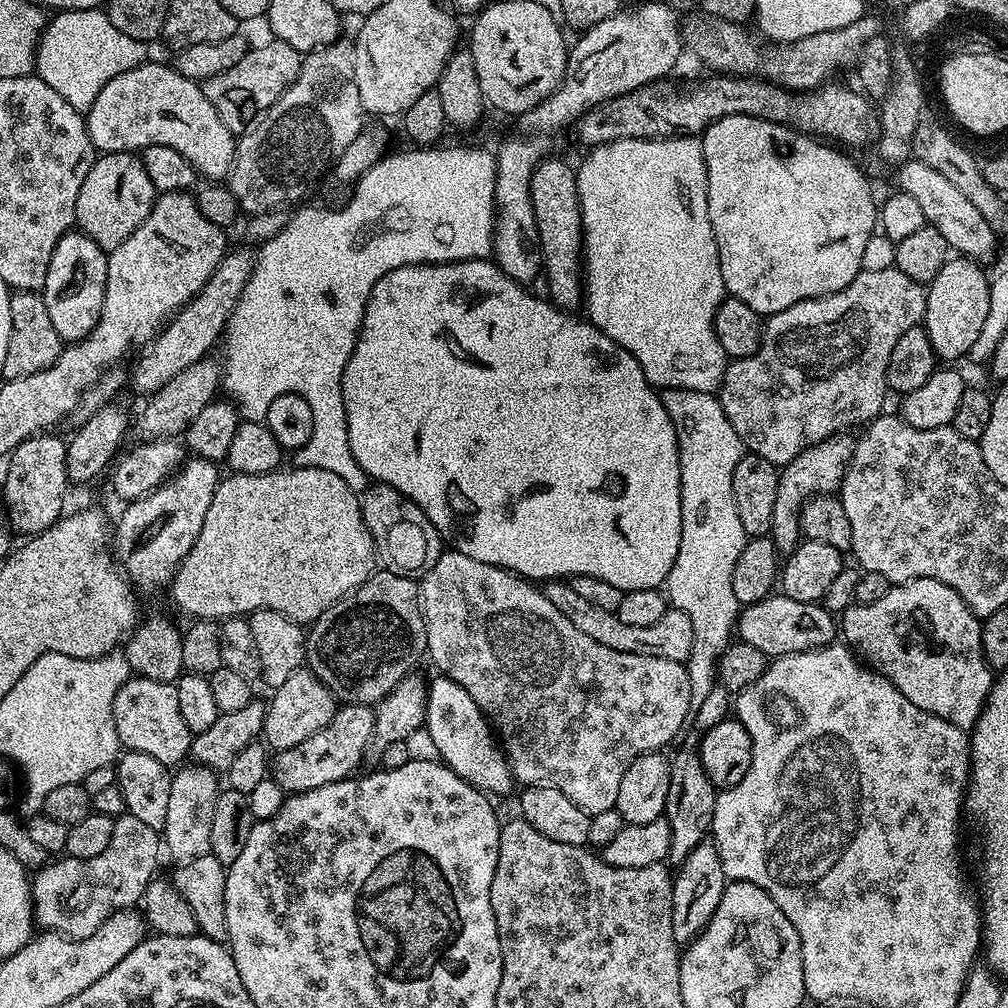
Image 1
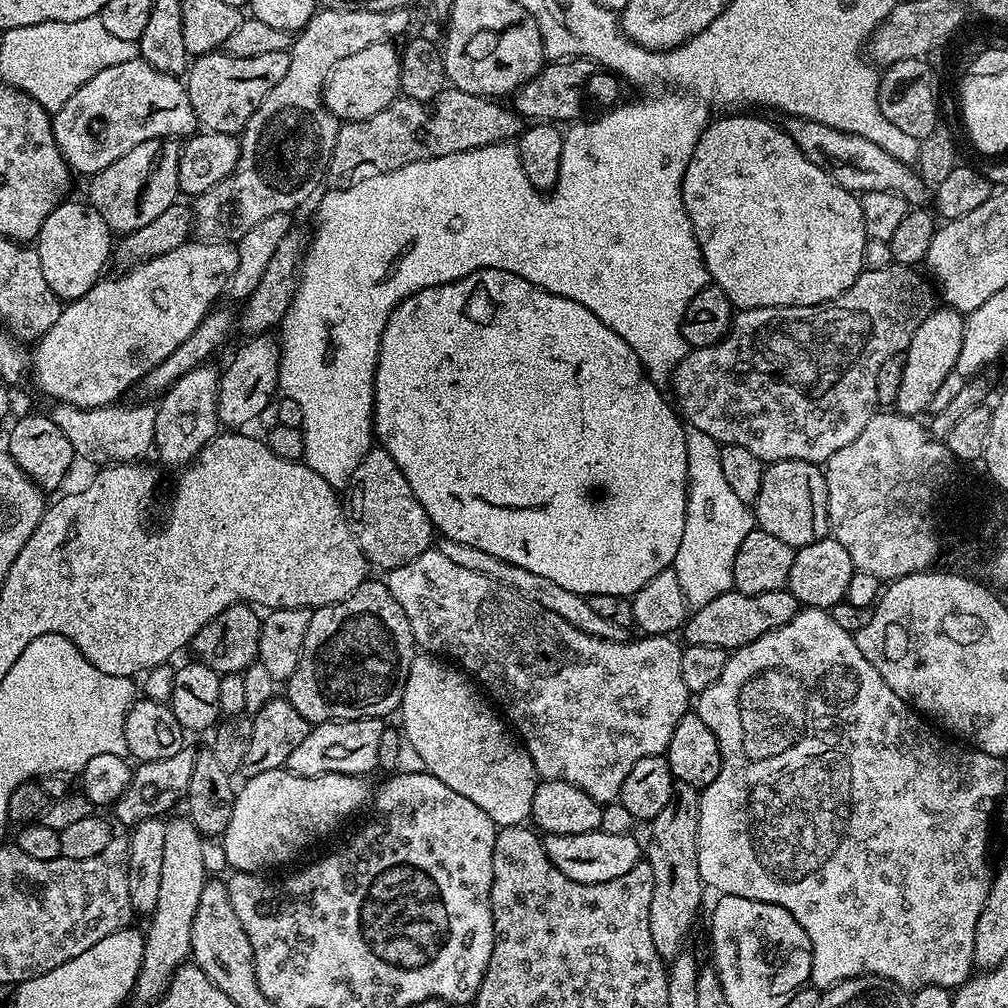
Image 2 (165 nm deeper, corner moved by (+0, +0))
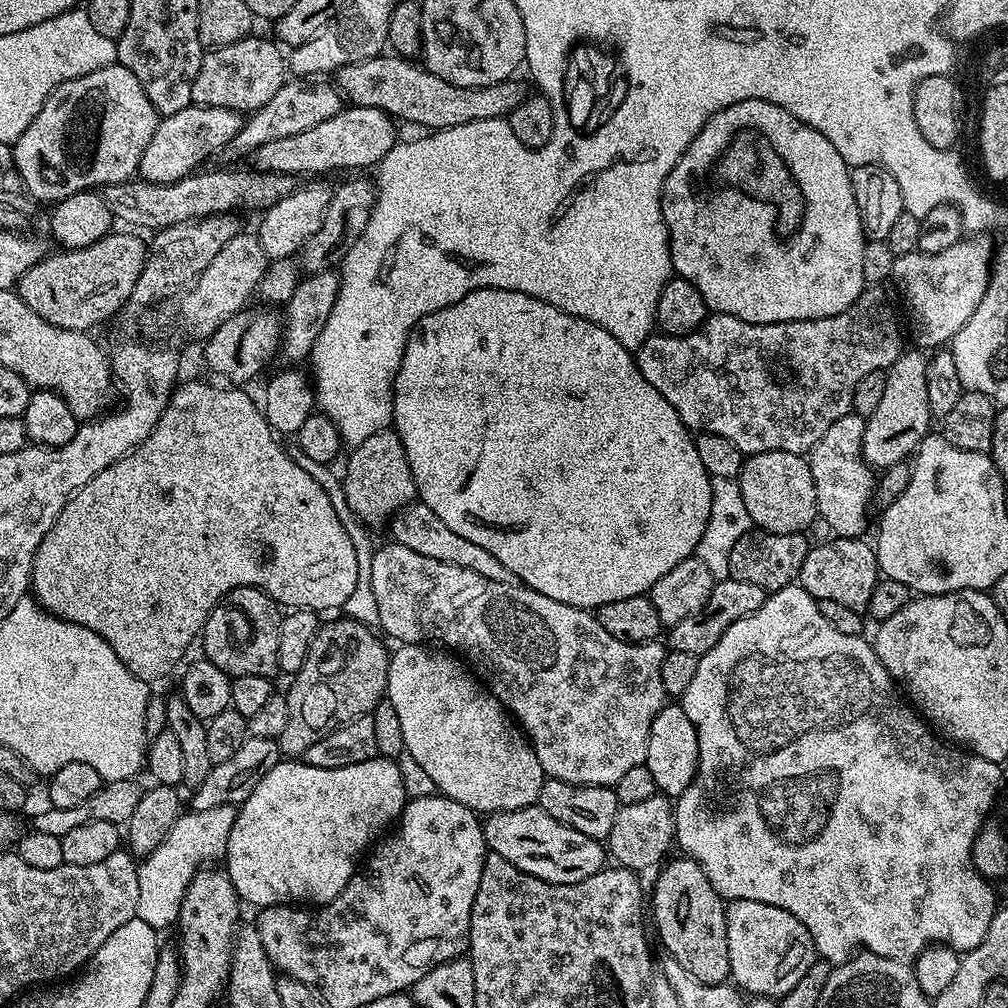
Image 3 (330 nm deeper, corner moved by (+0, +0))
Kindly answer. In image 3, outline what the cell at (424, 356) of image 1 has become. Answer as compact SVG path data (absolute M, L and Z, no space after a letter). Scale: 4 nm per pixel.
M479 288L466 294L466 298L458 298L458 302L423 316L408 335L400 369L394 378L392 424L406 450L417 497L454 534L462 534L474 546L482 546L482 550L494 554L523 587L546 594L554 602L566 602L566 606L595 610L606 602L618 602L618 598L651 593L654 582L662 574L670 574L678 562L695 553L710 518L712 477L706 466L702 466L702 458L698 458L693 433L682 422L678 410L642 378L635 355L614 334L602 330L602 326L566 314L558 306L550 306L530 294L509 288Z

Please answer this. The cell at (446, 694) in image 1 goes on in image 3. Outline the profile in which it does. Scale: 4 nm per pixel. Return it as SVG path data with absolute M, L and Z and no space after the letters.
M405 644L397 649L397 652L391 653L388 661L386 699L394 706L398 719L402 721L404 751L414 754L430 778L434 778L437 793L449 796L454 802L462 802L462 806L471 808L477 814L533 807L540 799L546 777L528 743L528 737L508 709L473 675L463 659L444 650L435 652L432 646L424 644Z

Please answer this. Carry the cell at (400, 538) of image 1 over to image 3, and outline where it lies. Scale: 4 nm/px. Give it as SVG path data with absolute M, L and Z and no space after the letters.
M391 427L382 429L378 434L370 434L370 438L366 438L366 442L362 442L362 446L351 449L347 454L349 455L348 473L343 473L342 476L344 493L346 494L346 502L350 502L350 510L354 510L354 514L362 523L369 526L387 525L396 513L417 499L414 474L410 470L406 450L402 446L399 434Z

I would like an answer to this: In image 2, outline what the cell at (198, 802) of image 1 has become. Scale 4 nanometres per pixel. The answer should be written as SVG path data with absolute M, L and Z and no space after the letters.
M183 815L175 816L166 823L166 846L162 850L162 883L158 886L158 906L150 914L152 925L146 928L144 957L134 989L134 1000L148 1006L155 1005L164 995L172 976L191 957L194 914L198 914L198 902L202 898L206 879L202 858L205 837L200 835L192 820Z

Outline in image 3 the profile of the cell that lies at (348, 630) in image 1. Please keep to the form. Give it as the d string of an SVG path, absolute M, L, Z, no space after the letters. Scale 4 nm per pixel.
M339 619L332 620L329 624L328 621L321 623L302 670L291 677L292 685L286 689L290 706L290 722L286 722L286 730L282 730L278 738L281 757L303 757L304 752L310 750L314 742L318 742L318 738L322 738L327 732L334 731L335 728L341 728L343 724L349 724L357 716L371 716L378 702L385 699L388 691L390 659L389 649L384 649L385 641L379 635L376 637L372 633L375 631L369 625L357 620Z

